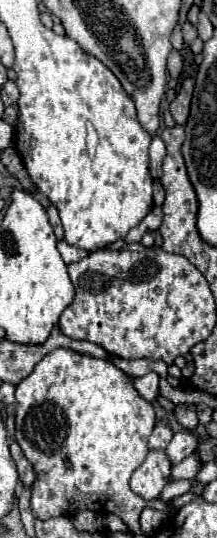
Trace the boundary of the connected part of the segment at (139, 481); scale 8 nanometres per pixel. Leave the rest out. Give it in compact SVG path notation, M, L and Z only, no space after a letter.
M151 451L141 467L131 475L131 489L143 499L155 499L169 481L171 463L165 451Z

